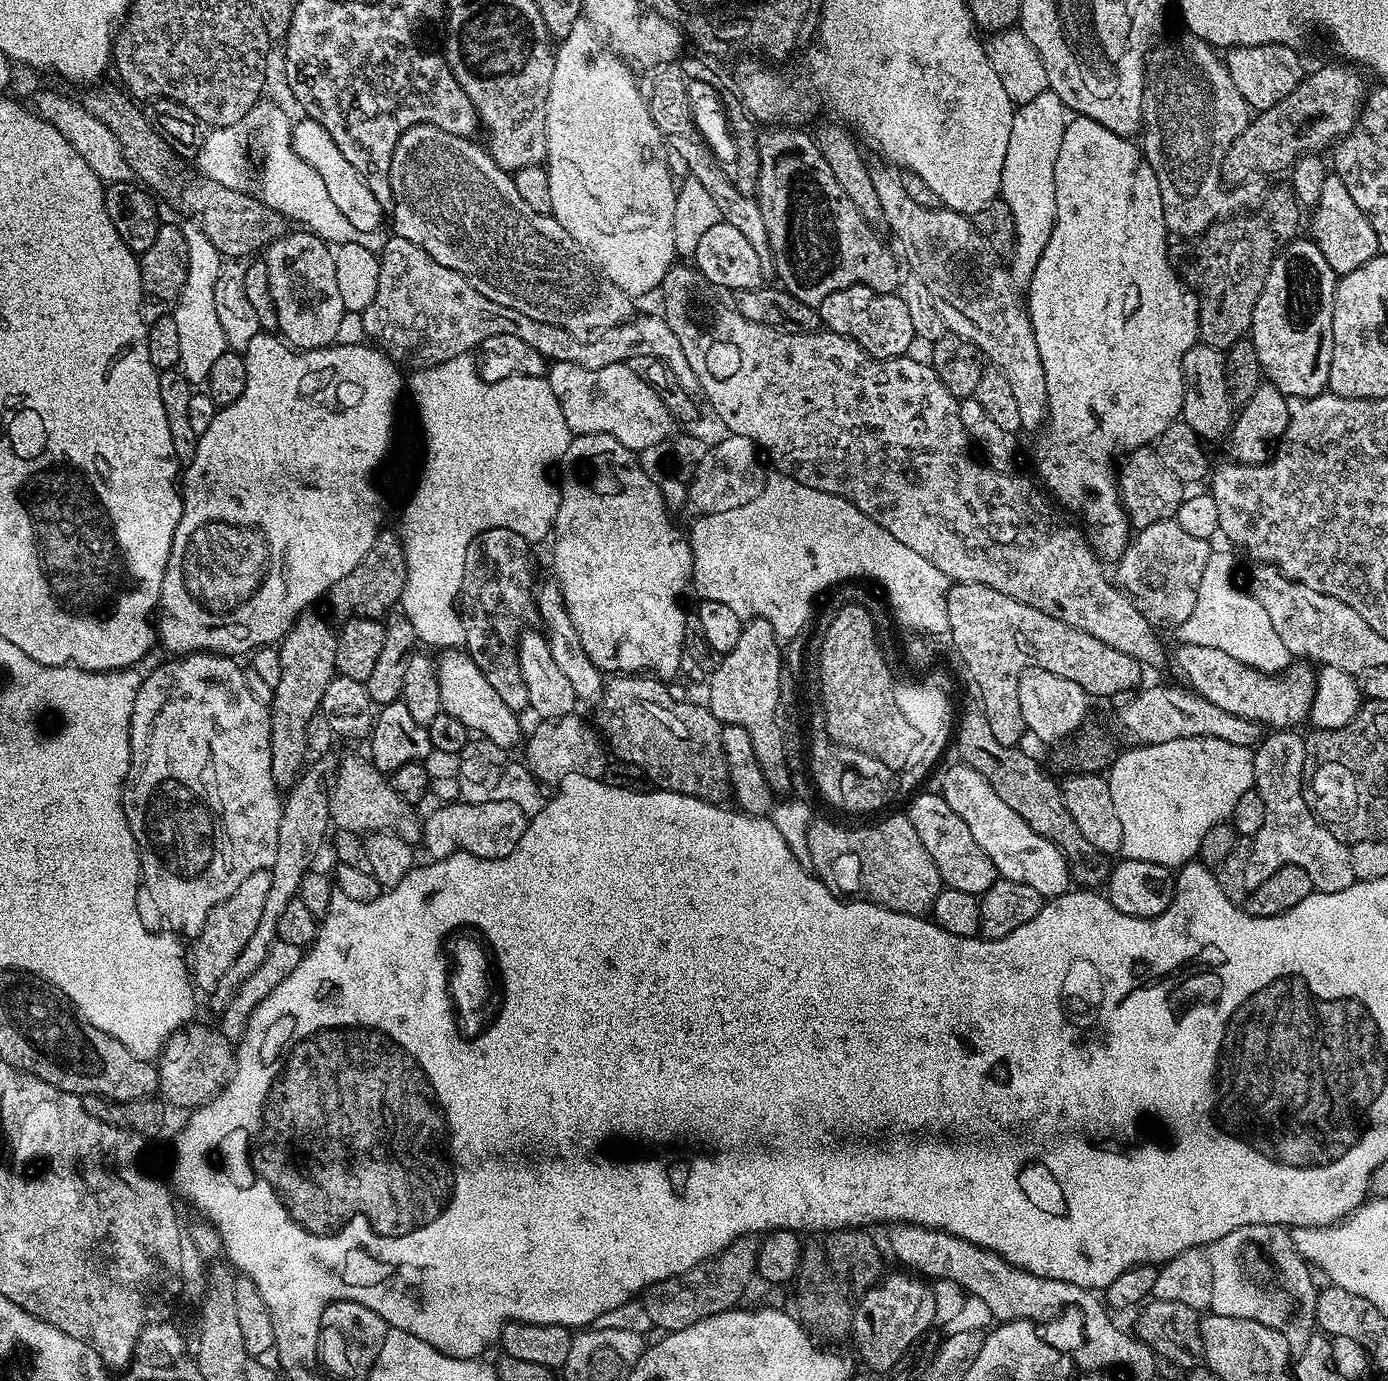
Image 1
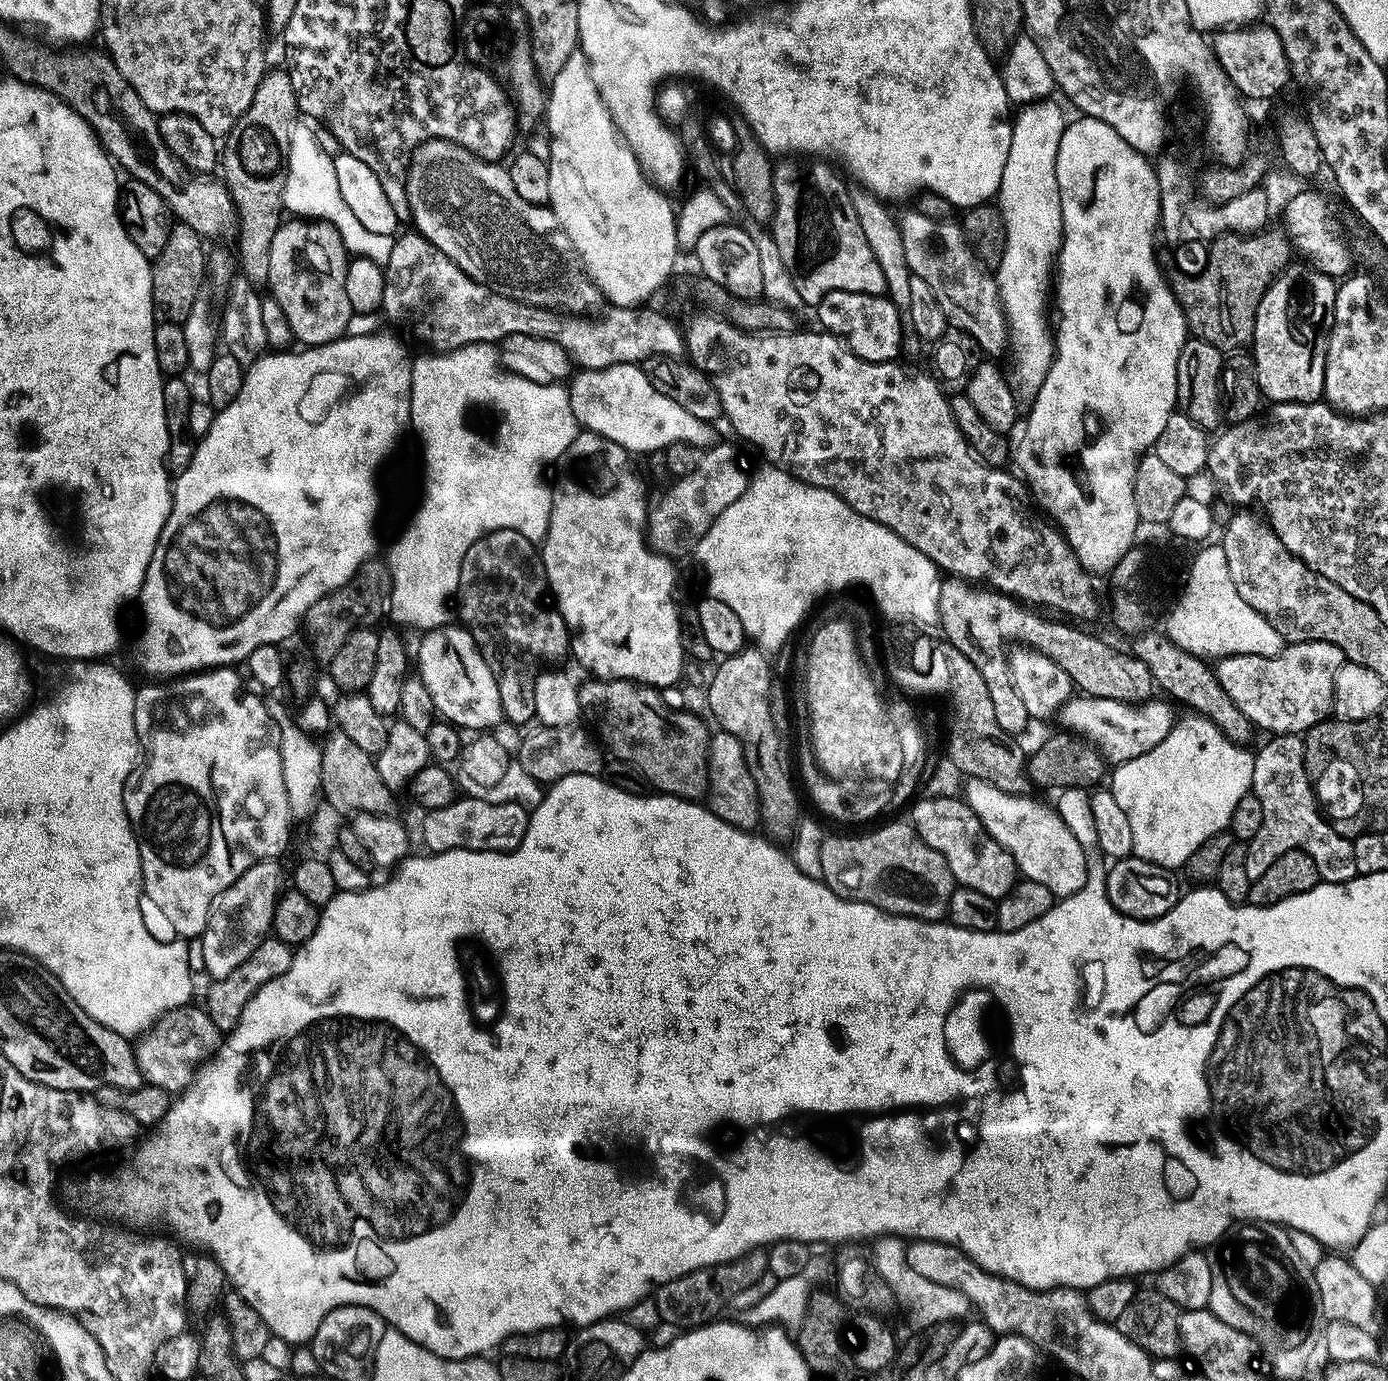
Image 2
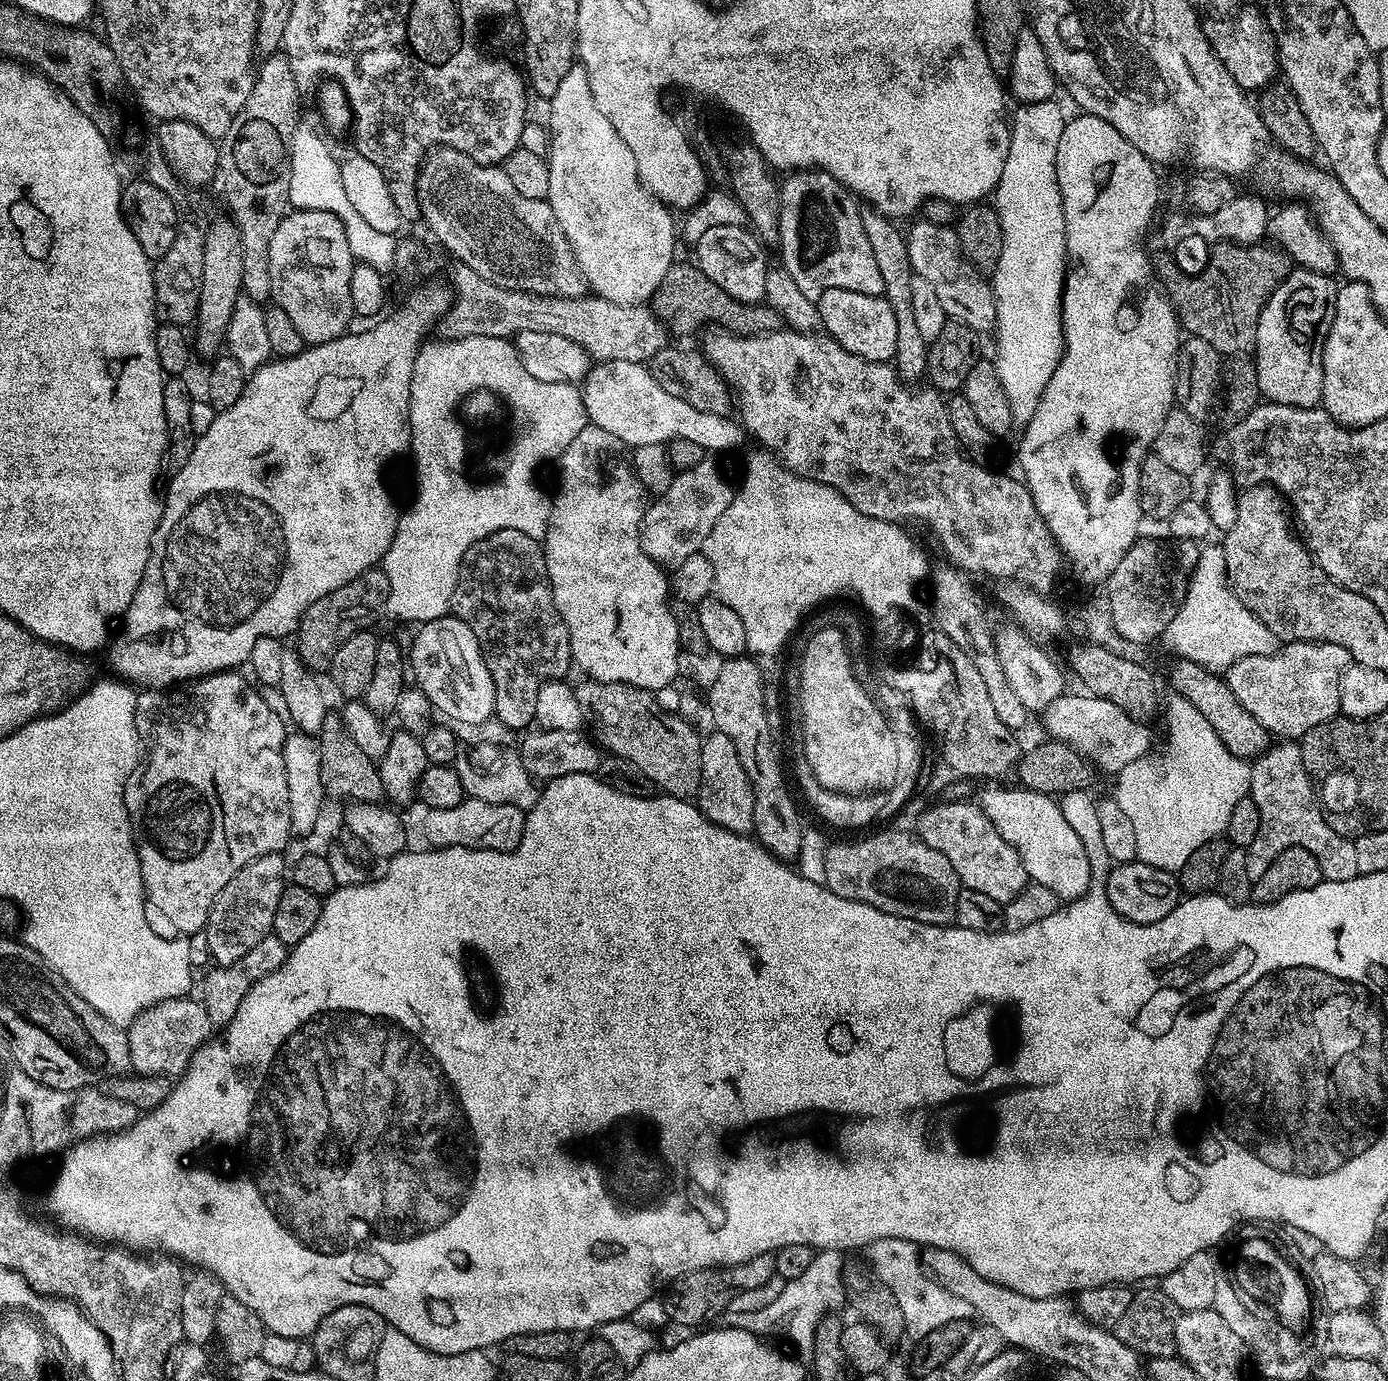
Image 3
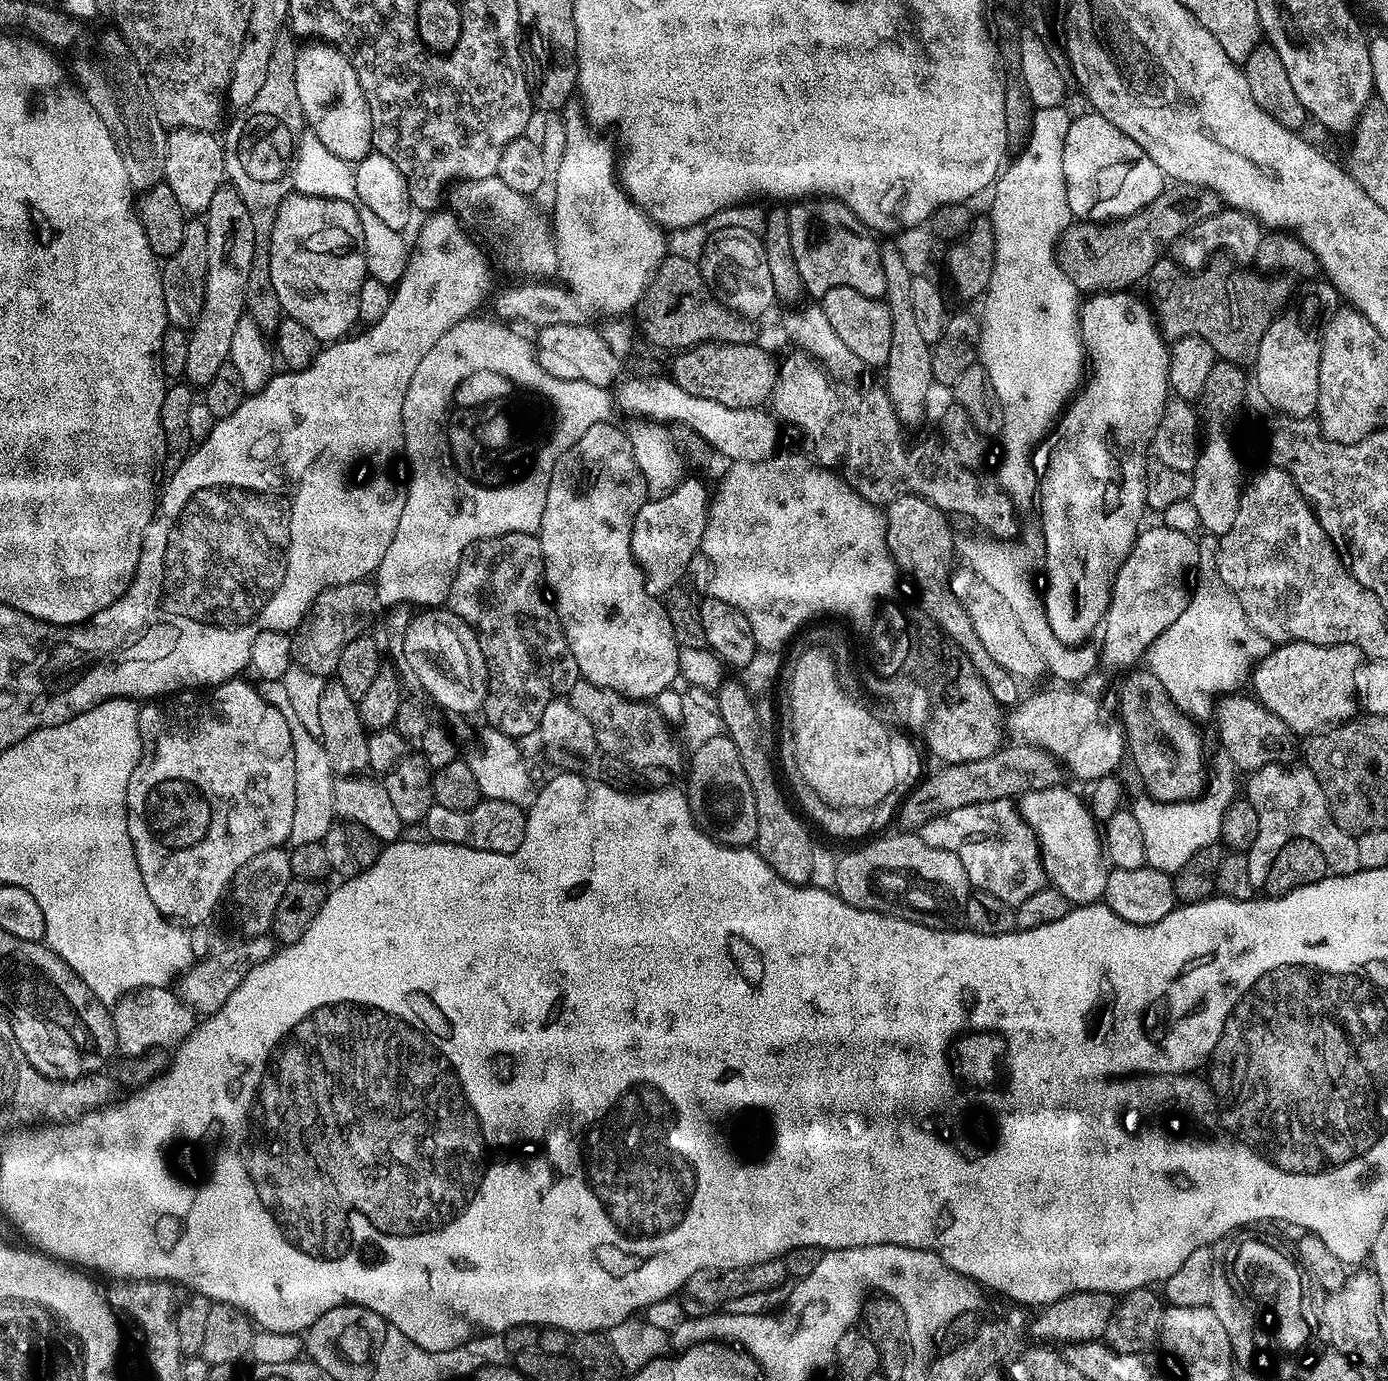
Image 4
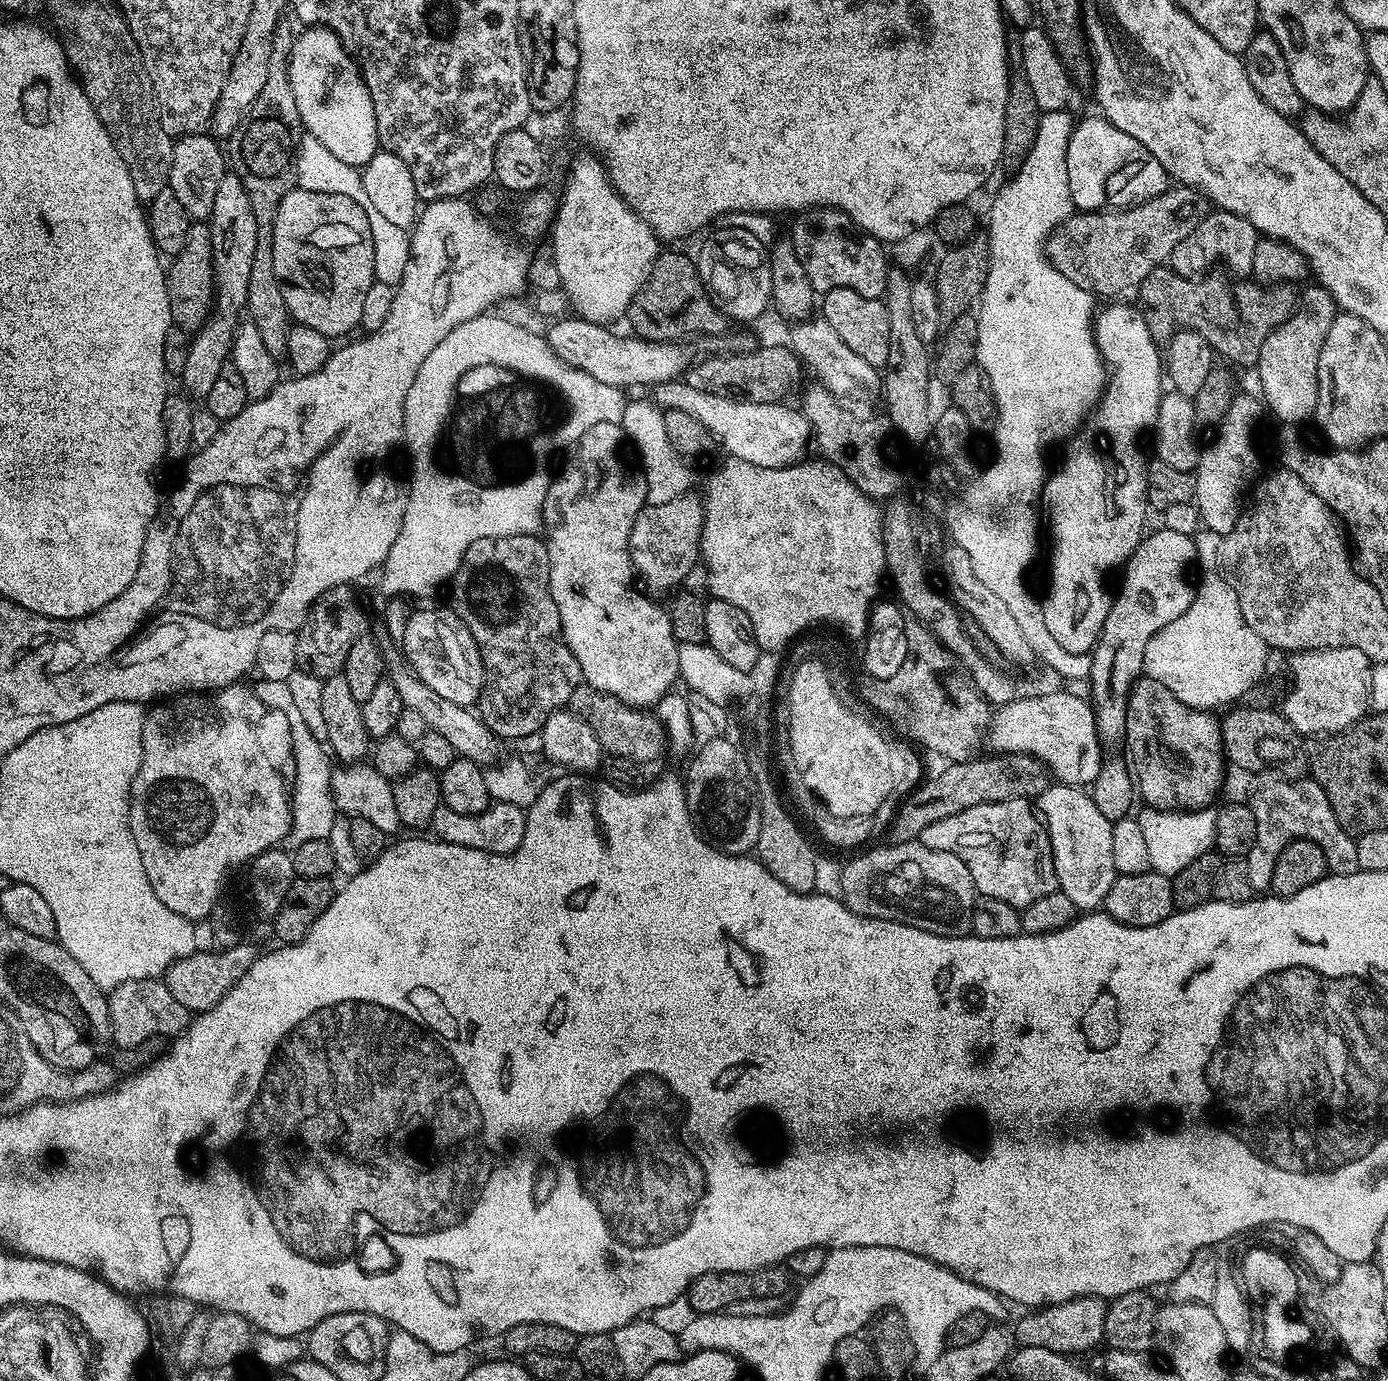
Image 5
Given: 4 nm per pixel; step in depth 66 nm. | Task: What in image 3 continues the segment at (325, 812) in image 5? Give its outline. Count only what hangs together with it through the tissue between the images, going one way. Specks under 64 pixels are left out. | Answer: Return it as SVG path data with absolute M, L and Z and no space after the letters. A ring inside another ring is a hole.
M261 685L258 691L266 706L275 710L279 721L283 723L283 762L286 763L287 789L290 790L291 832L292 836L296 838L306 836L315 828L320 816L322 802L326 798L324 787L321 784L320 746L313 735L304 733L292 720L287 703L284 701L284 695L277 685ZM302 803L306 804L306 808L302 808Z

